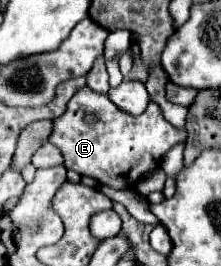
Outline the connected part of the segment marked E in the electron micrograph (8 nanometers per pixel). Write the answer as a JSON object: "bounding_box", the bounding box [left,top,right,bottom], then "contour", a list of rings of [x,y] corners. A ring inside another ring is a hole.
{"bounding_box":[50,87,186,189],"contour":[[[90,87],[78,89],[68,101],[64,115],[52,123],[50,143],[62,151],[66,169],[92,177],[114,189],[134,187],[144,173],[160,167],[160,159],[172,145],[186,139],[184,131],[172,127],[162,117],[158,103],[150,101],[142,115],[130,117],[128,113],[122,113],[108,95],[96,93]]]}

